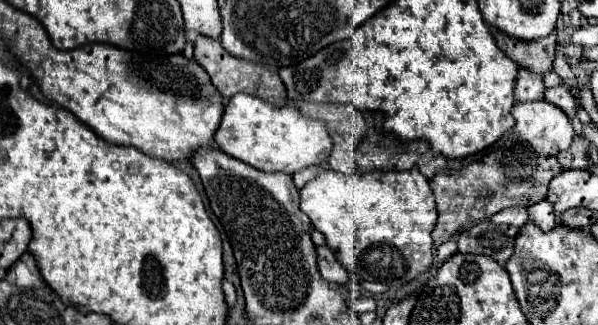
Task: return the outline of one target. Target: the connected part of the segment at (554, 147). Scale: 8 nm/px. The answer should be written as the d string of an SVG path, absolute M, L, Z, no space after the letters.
M546 101L516 103L512 115L516 119L512 139L516 143L504 143L484 159L470 163L460 171L438 173L430 181L438 205L438 223L432 231L432 239L436 243L446 241L484 219L490 219L506 207L528 209L530 205L546 199L550 179L562 171L562 167L558 167L556 153L570 147L574 139L572 123L566 115L562 115L562 111Z

